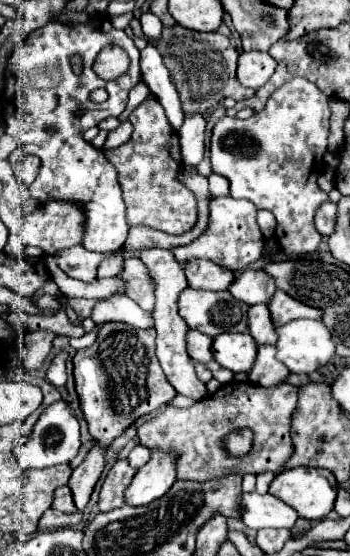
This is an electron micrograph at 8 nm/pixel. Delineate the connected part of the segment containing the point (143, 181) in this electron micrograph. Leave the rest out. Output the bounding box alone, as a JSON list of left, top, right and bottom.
[101,93,197,235]

